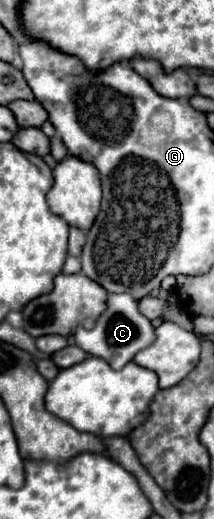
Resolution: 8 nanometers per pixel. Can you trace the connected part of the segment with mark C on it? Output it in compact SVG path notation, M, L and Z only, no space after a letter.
M110 294L108 296L108 308L106 312L98 318L96 326L92 330L86 330L86 328L78 328L74 338L76 338L76 344L92 354L92 356L98 356L98 358L104 358L112 368L120 370L122 366L126 366L128 362L134 360L134 356L148 348L154 340L156 340L156 328L152 326L152 322L148 318L144 318L138 310L138 302L130 296L130 294Z

